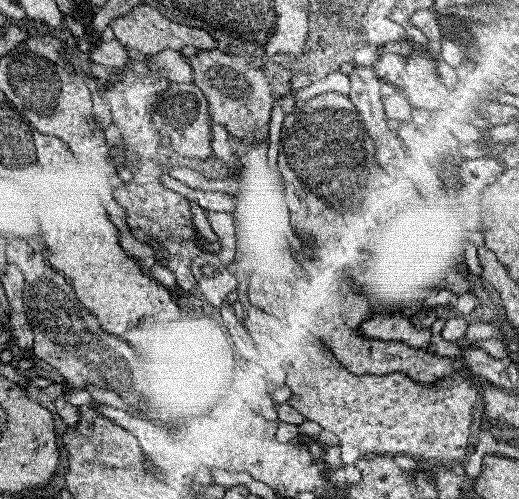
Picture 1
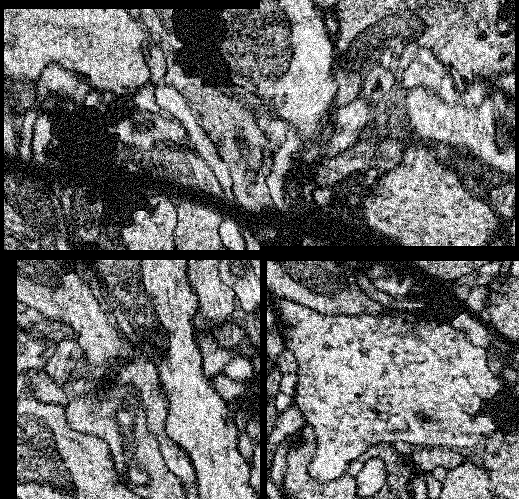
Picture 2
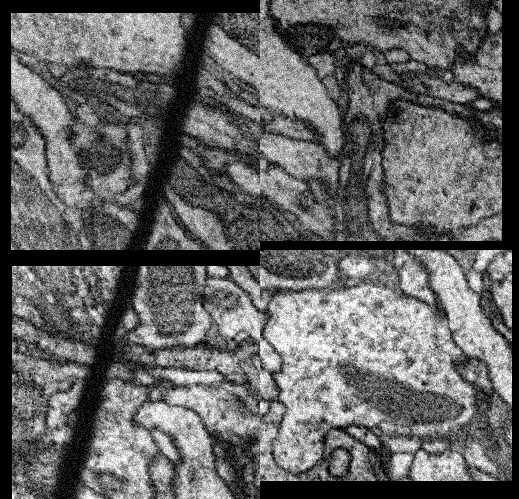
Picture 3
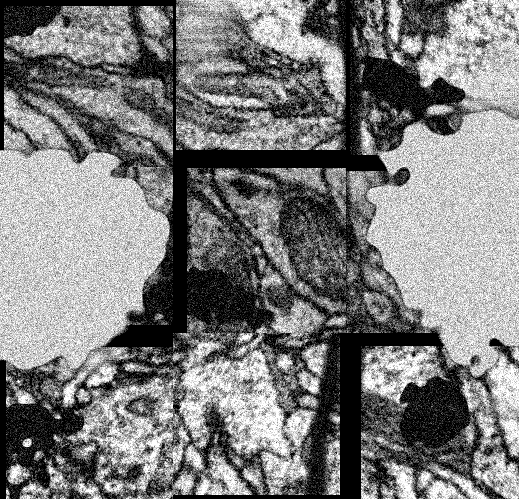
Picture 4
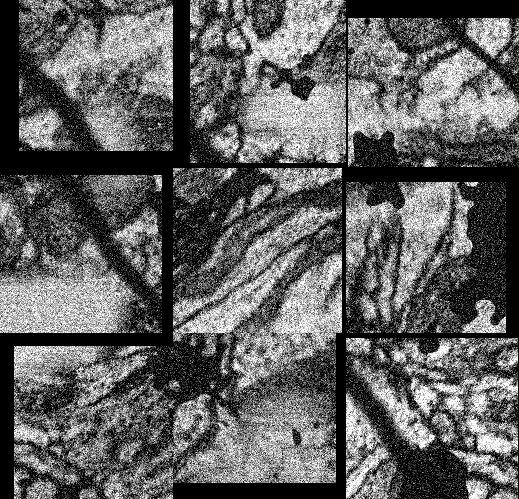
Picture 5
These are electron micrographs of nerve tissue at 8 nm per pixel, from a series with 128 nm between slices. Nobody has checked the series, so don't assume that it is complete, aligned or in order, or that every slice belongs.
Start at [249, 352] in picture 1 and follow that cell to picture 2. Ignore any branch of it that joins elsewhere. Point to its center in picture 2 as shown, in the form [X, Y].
[286, 360]

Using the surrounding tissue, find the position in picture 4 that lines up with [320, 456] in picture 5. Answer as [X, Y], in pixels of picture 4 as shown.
[333, 439]

